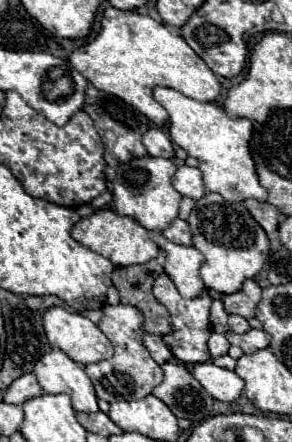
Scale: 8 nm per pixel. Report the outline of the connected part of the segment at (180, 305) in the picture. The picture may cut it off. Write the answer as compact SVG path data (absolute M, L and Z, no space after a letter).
M161 273L155 283L153 283L153 295L157 297L159 303L163 303L171 315L171 327L173 331L163 335L163 341L167 343L167 347L171 349L171 353L183 361L183 363L191 363L191 365L197 365L197 363L205 363L211 359L209 355L209 349L207 349L207 339L211 335L211 329L209 329L209 313L211 309L211 295L209 291L205 289L199 297L195 299L185 299L179 295L179 291L175 289L173 281Z

